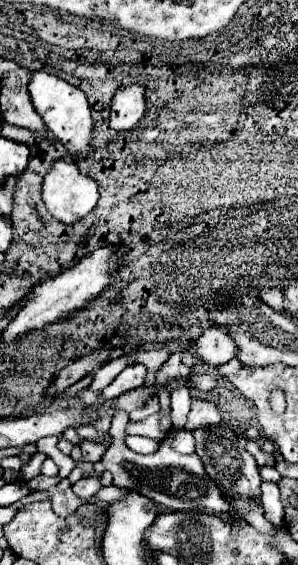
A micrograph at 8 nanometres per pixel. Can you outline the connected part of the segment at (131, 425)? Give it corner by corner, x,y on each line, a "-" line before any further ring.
152,414
142,422
128,422
126,432
136,434
136,436
146,436
146,438
152,438
152,440
162,440
170,428
172,426
170,426
168,414
164,414
164,416

